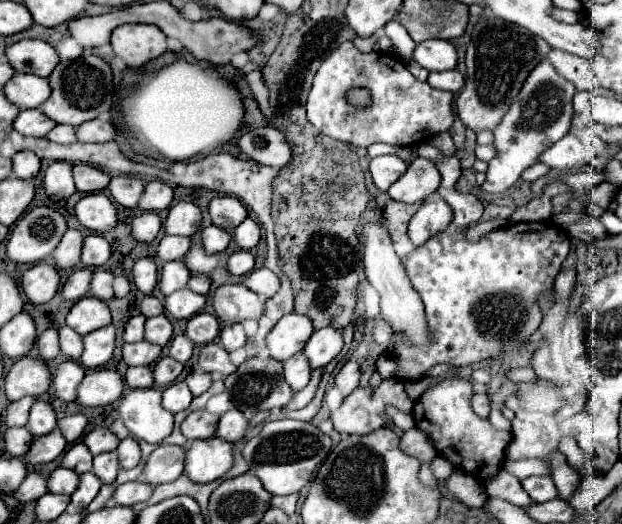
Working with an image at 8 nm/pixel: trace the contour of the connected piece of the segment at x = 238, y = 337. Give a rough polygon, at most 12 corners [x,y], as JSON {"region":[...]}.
{"region":[[242,324],[224,326],[222,346],[232,352],[246,344]]}

